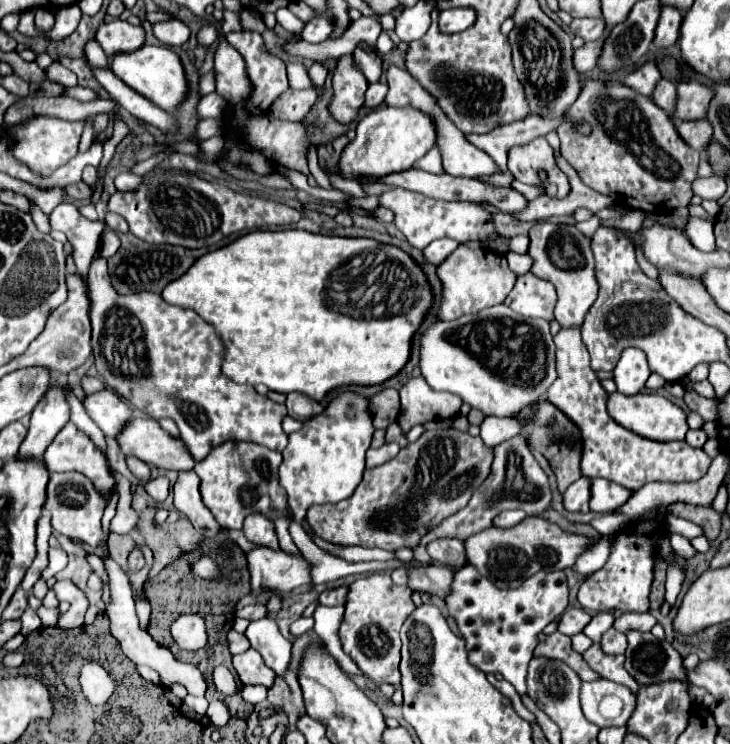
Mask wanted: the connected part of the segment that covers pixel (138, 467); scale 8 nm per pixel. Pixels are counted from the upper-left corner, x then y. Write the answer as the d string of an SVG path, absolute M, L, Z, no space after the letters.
M128 456L128 466L130 466L132 474L134 474L138 480L142 480L142 482L148 480L148 476L150 476L148 464L144 464L142 460L138 460L138 458L134 458L134 456Z

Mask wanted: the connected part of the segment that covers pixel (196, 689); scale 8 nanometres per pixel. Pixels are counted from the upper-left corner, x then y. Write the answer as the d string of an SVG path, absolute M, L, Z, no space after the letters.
M104 562L106 570L110 570L110 632L112 636L118 640L118 644L122 646L122 652L134 662L134 664L146 664L152 670L158 672L160 676L160 684L170 688L172 684L182 684L188 694L194 696L204 696L206 692L206 682L202 672L194 666L194 664L184 664L178 662L172 652L160 644L156 644L148 632L142 632L138 628L138 616L136 616L136 602L132 598L132 590L128 584L126 574L120 570L120 566L116 562Z

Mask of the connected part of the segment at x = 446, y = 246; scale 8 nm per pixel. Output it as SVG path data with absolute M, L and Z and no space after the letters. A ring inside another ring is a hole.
M440 238L440 240L434 240L428 248L424 248L424 256L428 262L434 262L434 264L442 264L442 260L446 260L454 248L458 246L460 242L456 240L448 240L448 238Z

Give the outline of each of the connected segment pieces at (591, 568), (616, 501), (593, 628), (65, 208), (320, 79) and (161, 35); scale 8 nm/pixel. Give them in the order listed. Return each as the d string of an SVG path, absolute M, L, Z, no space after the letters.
M602 536L590 550L586 550L586 552L576 560L576 564L572 566L572 570L578 572L578 574L592 574L592 572L600 570L602 564L606 564L606 560L608 560L610 540L612 540L612 536Z
M604 478L592 480L592 500L590 500L590 510L592 512L612 512L618 506L622 506L630 498L630 490L608 482Z
M600 612L600 614L594 614L592 620L588 622L588 626L582 630L588 638L592 638L594 642L598 642L602 638L602 634L612 628L614 624L614 616L610 612Z
M66 202L66 204L60 204L50 214L50 224L52 224L54 230L60 230L60 232L64 232L68 236L68 242L74 248L72 258L76 262L78 274L80 274L80 278L85 284L87 295L89 295L88 270L92 258L98 252L104 222L90 222L88 218L84 218L80 214L78 206Z
M321 61L315 62L308 70L314 86L322 86L325 83L328 71Z
M178 20L156 22L152 24L152 32L160 40L160 44L166 44L166 46L182 46L188 42L188 36L190 36L190 28Z

